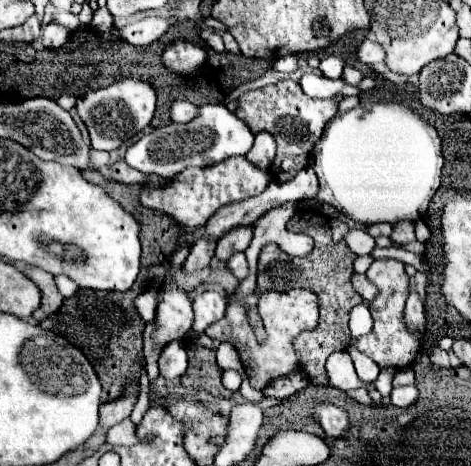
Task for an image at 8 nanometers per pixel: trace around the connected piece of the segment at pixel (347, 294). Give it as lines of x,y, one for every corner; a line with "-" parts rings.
308,209
298,211
290,223
288,231
294,233
306,233
314,239
314,249
308,253
308,257
292,257
284,253
278,245
270,243
262,249
260,259
258,259
258,287
256,293
264,291
290,291
290,289
310,289
318,295
320,301
320,323
316,331
324,337
324,341
304,341
302,349
296,349
300,353
302,369
310,375
312,385
328,385
326,369
324,363
334,351
344,351
350,343
350,329
348,329
348,313
354,305
362,303
362,297
354,291
350,277
352,277
352,261
356,255
346,247
344,241
334,243
332,241
332,231
330,231
330,221
328,217
320,213
310,213

